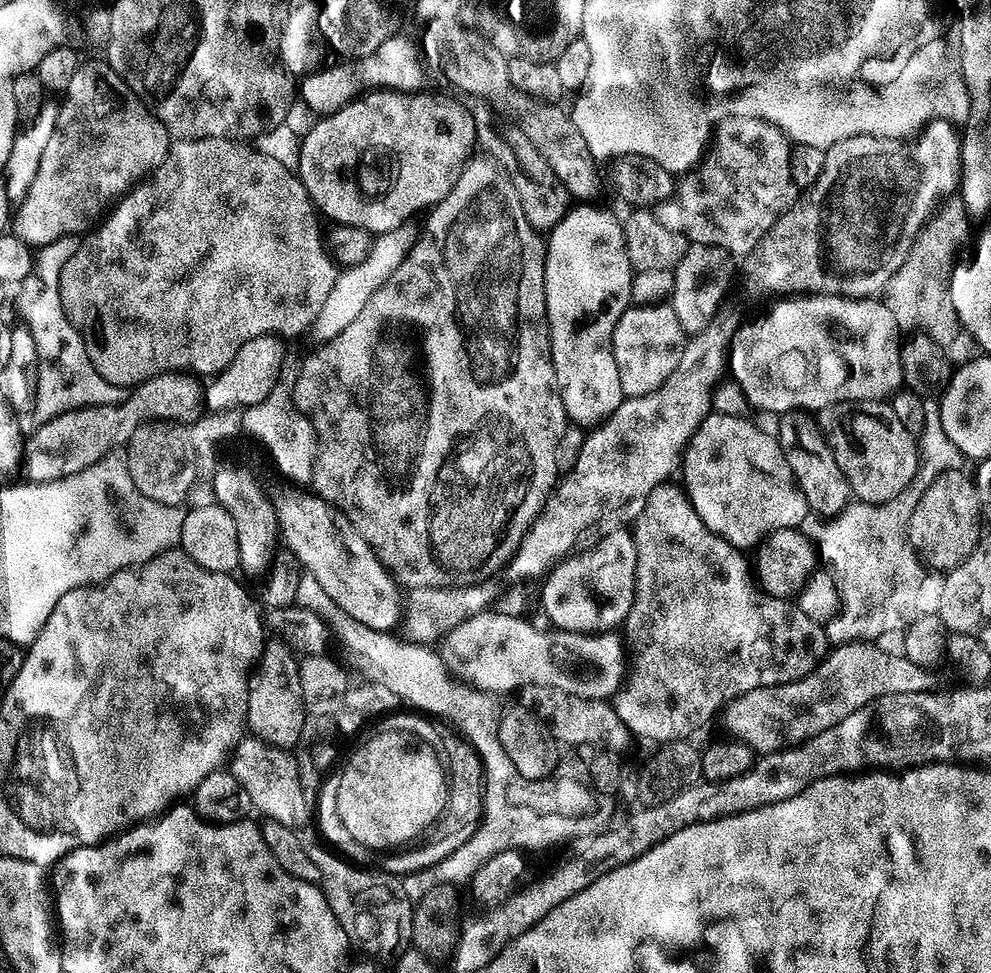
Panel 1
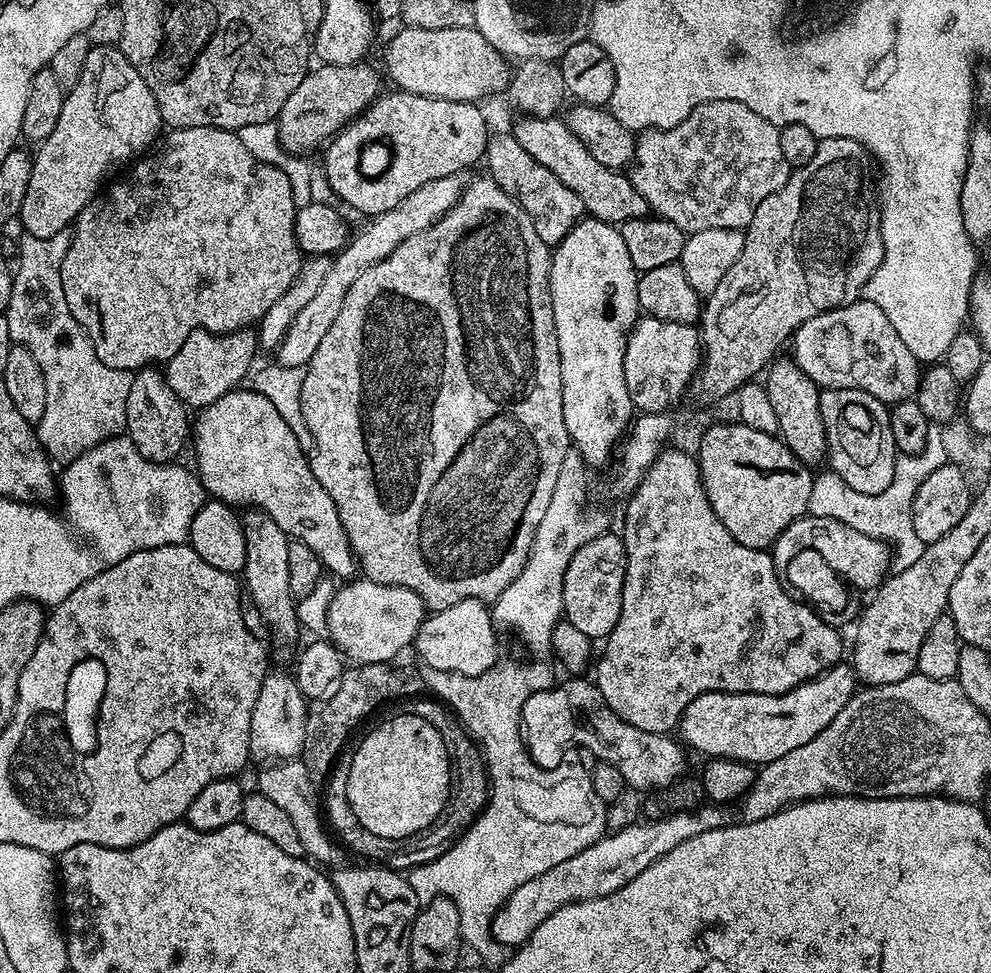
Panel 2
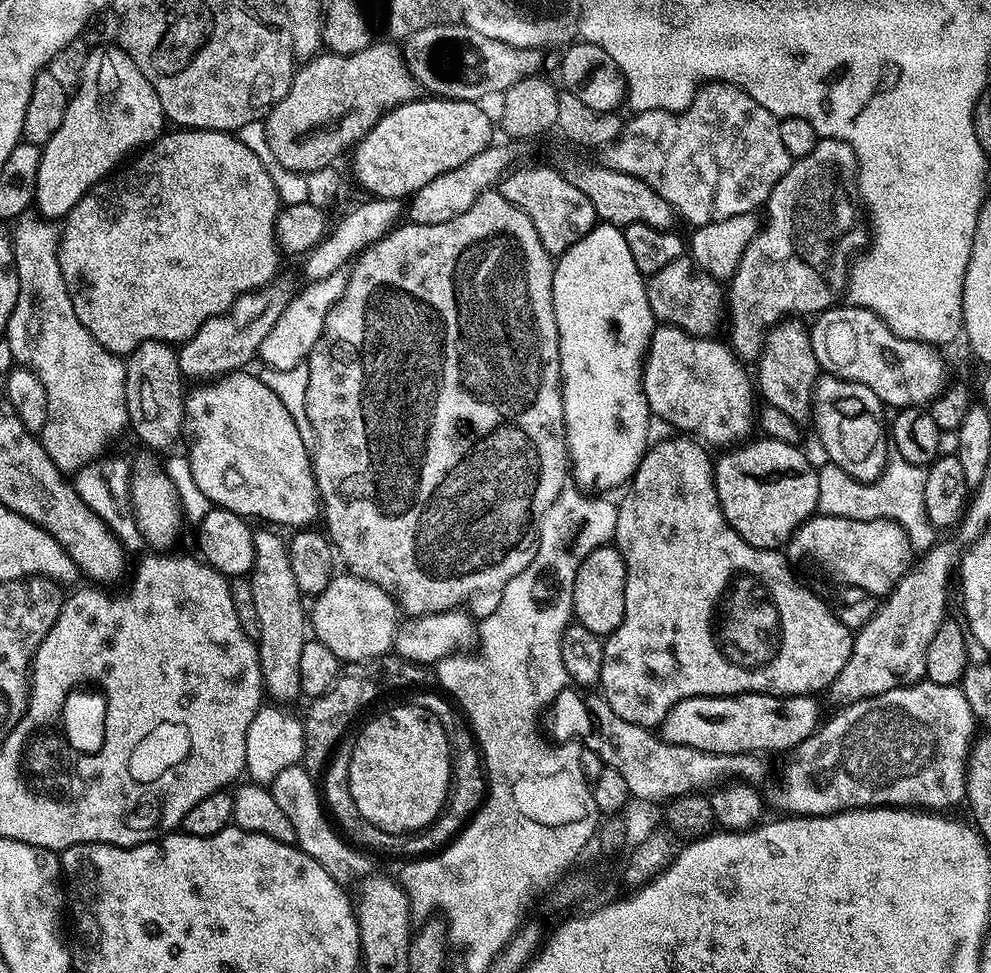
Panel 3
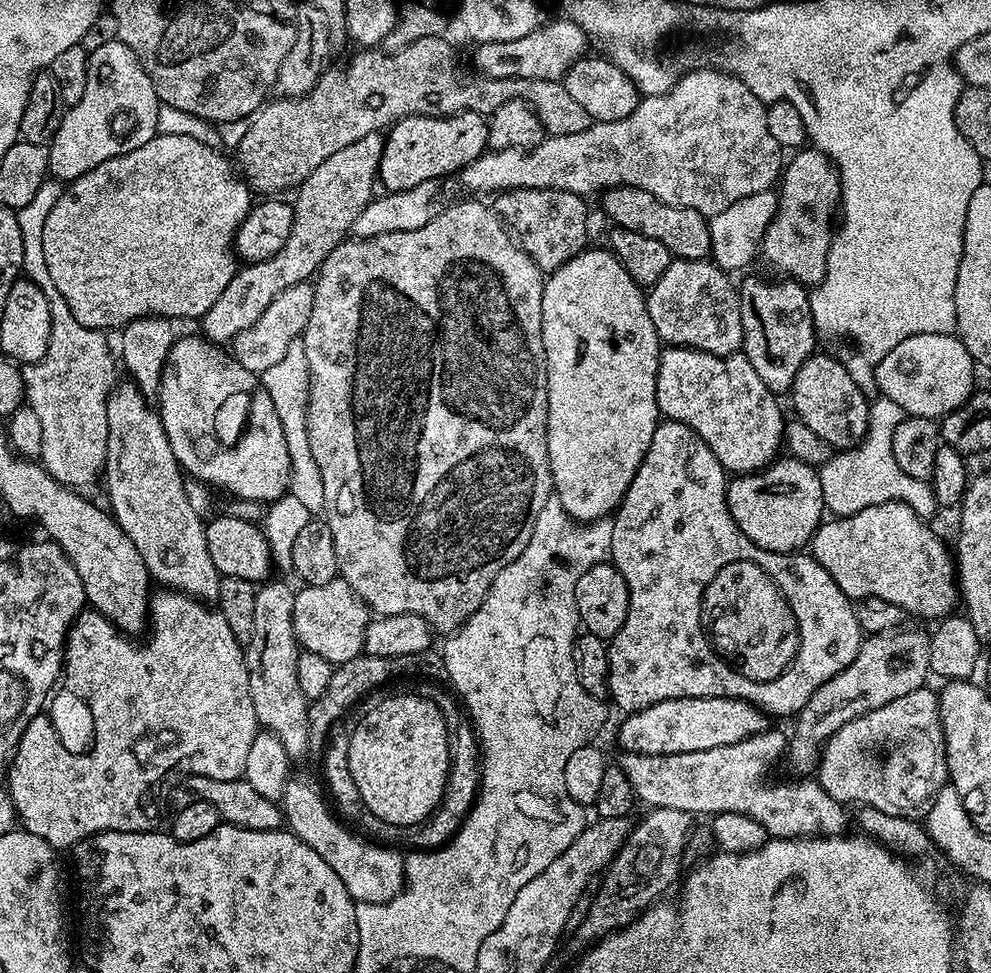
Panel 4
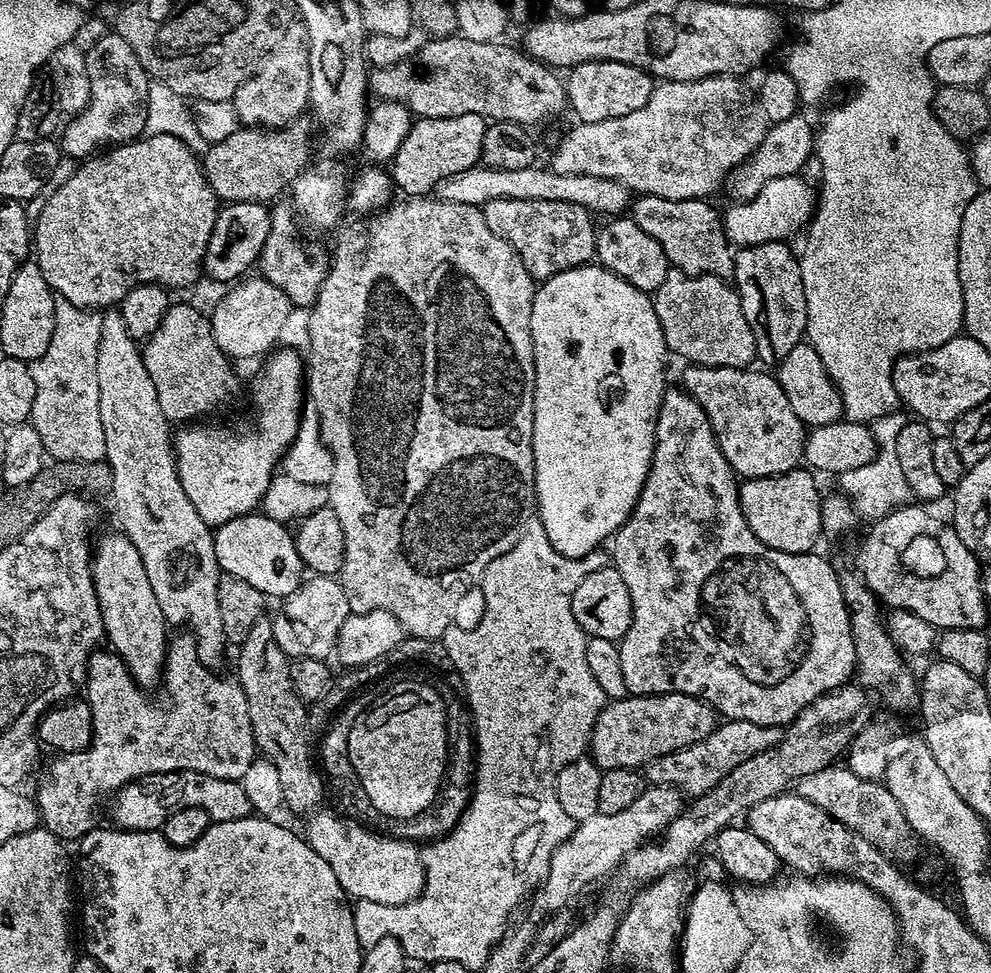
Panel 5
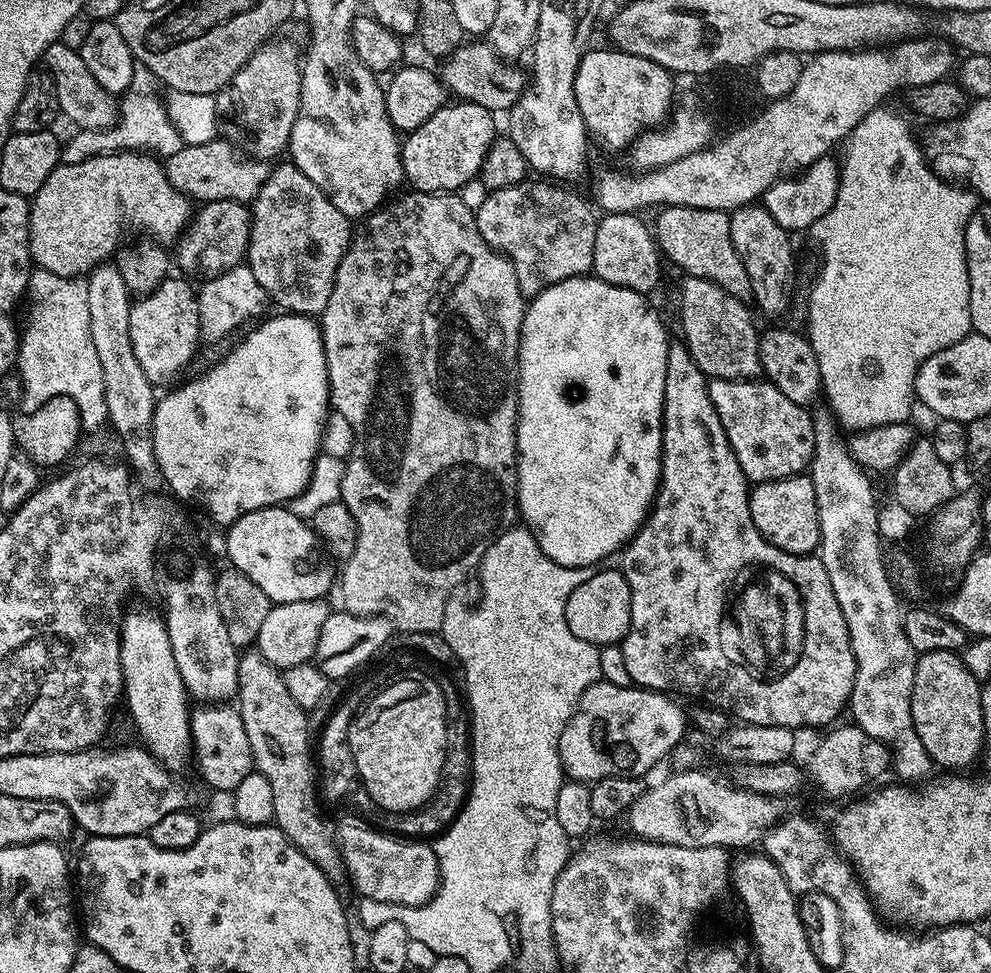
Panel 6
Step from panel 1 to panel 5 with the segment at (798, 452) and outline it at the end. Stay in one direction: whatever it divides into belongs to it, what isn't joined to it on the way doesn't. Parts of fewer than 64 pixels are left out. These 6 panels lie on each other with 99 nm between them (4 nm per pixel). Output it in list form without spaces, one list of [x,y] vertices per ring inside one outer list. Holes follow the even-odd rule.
[[[774,240],[736,252],[734,287],[739,292],[742,310],[754,334],[759,363],[775,365],[798,346],[808,330],[806,290],[802,290],[802,270],[791,243]]]

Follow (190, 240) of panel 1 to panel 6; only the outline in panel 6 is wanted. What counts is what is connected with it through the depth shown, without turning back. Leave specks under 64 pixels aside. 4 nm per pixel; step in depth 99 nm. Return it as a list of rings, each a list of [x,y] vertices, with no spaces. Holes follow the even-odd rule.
[[[147,151],[111,152],[108,156],[89,156],[77,164],[62,162],[50,174],[50,178],[42,182],[42,186],[30,200],[28,241],[32,263],[36,268],[50,270],[50,274],[84,278],[117,255],[116,247],[120,244],[124,223],[133,224],[134,227],[149,232],[152,235],[149,237],[161,245],[172,246],[184,235],[193,215],[193,201],[183,196],[172,185],[167,167]]]

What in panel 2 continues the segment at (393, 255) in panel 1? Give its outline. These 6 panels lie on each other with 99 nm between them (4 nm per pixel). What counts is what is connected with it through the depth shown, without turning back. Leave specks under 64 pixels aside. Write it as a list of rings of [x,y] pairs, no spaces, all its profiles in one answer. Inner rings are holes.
[[[455,172],[446,174],[446,178],[434,178],[434,182],[426,182],[418,186],[418,190],[406,194],[406,198],[402,198],[402,202],[394,206],[394,210],[386,210],[380,216],[371,217],[365,223],[368,225],[357,236],[355,233],[329,263],[322,287],[318,294],[314,294],[314,298],[310,298],[310,302],[306,302],[306,306],[302,306],[302,310],[298,310],[298,318],[290,322],[280,347],[275,349],[275,359],[286,366],[307,366],[310,358],[314,358],[314,350],[318,350],[322,338],[326,338],[330,326],[334,326],[334,318],[338,318],[346,294],[350,286],[354,286],[354,278],[358,278],[362,270],[374,266],[374,262],[382,262],[382,258],[386,258],[399,244],[406,242],[406,238],[422,234],[422,230],[434,226],[434,222],[443,218],[462,198],[470,183],[469,177],[466,177],[464,172]]]

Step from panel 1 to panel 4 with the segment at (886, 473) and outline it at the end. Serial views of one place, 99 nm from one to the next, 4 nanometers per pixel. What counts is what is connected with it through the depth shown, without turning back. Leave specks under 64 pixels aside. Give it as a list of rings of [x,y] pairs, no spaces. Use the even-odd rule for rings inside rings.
[[[813,354],[802,362],[790,389],[795,419],[802,421],[818,438],[836,450],[847,450],[860,443],[868,432],[868,406],[866,393],[856,385],[848,372],[847,363],[835,360],[832,356]]]

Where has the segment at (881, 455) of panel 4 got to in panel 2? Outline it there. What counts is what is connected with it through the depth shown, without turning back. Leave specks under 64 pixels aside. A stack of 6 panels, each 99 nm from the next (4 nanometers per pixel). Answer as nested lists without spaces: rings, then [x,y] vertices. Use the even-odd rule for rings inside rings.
[[[930,440],[917,456],[897,455],[894,466],[894,482],[882,490],[882,494],[858,494],[854,486],[846,486],[842,478],[831,470],[817,475],[812,481],[810,490],[810,502],[807,515],[818,518],[834,518],[838,522],[848,524],[854,530],[862,530],[870,538],[878,538],[890,545],[890,564],[895,571],[901,572],[918,558],[922,558],[925,544],[922,538],[918,538],[918,530],[914,530],[914,518],[912,517],[912,503],[914,494],[918,494],[918,486],[926,482],[929,474],[934,474],[938,466],[949,463],[946,452],[938,440]]]

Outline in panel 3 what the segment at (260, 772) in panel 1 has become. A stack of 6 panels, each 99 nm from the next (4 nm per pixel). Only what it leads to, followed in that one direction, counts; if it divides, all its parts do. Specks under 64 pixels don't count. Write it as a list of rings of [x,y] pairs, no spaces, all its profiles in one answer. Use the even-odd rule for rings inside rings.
[[[300,764],[286,766],[286,770],[282,770],[282,774],[278,774],[278,778],[272,780],[270,791],[274,802],[278,802],[286,818],[290,818],[290,826],[294,826],[296,844],[303,852],[310,854],[310,858],[314,858],[314,862],[318,862],[318,866],[325,868],[339,884],[351,886],[354,883],[355,885],[372,872],[370,871],[372,864],[368,861],[371,859],[361,849],[349,843],[326,815],[317,781],[306,774],[304,767]]]

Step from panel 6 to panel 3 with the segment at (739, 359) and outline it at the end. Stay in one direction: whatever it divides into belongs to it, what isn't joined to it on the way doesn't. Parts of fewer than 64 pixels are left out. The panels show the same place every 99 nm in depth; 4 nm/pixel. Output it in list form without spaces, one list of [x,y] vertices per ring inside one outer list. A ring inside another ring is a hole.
[[[683,256],[670,262],[647,279],[647,301],[657,321],[680,328],[692,336],[705,338],[716,334],[726,314],[726,292],[723,285],[702,272],[691,260]]]

